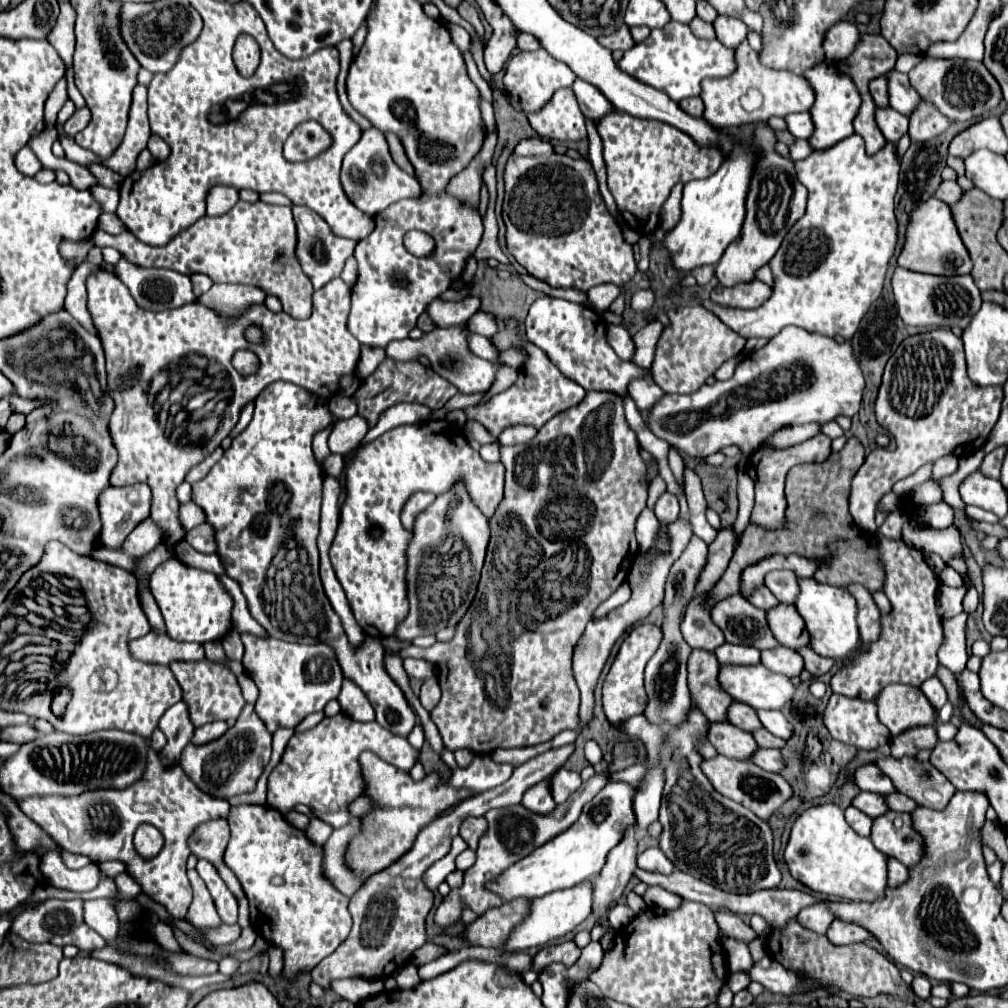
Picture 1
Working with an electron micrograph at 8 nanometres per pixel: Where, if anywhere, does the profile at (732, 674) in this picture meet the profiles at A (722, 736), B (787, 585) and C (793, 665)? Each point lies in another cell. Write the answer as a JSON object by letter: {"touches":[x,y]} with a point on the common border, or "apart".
{"A":"apart","B":"apart","C":{"touches":[774,671]}}

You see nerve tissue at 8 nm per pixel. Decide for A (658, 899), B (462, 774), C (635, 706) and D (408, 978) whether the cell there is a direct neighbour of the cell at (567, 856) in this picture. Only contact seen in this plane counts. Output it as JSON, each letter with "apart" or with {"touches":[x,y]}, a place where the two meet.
{"A":"apart","B":"apart","C":"apart","D":"apart"}

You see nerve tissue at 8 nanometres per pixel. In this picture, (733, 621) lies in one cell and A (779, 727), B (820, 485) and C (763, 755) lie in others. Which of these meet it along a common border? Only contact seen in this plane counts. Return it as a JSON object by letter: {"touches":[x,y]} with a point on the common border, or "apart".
{"A":"apart","B":{"touches":[726,597]},"C":"apart"}

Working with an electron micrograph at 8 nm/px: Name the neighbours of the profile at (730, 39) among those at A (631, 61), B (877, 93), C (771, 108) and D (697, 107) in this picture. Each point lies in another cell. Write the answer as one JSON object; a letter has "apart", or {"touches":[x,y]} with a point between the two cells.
{"A":{"touches":[725,45]},"B":"apart","C":{"touches":[739,44]},"D":"apart"}

